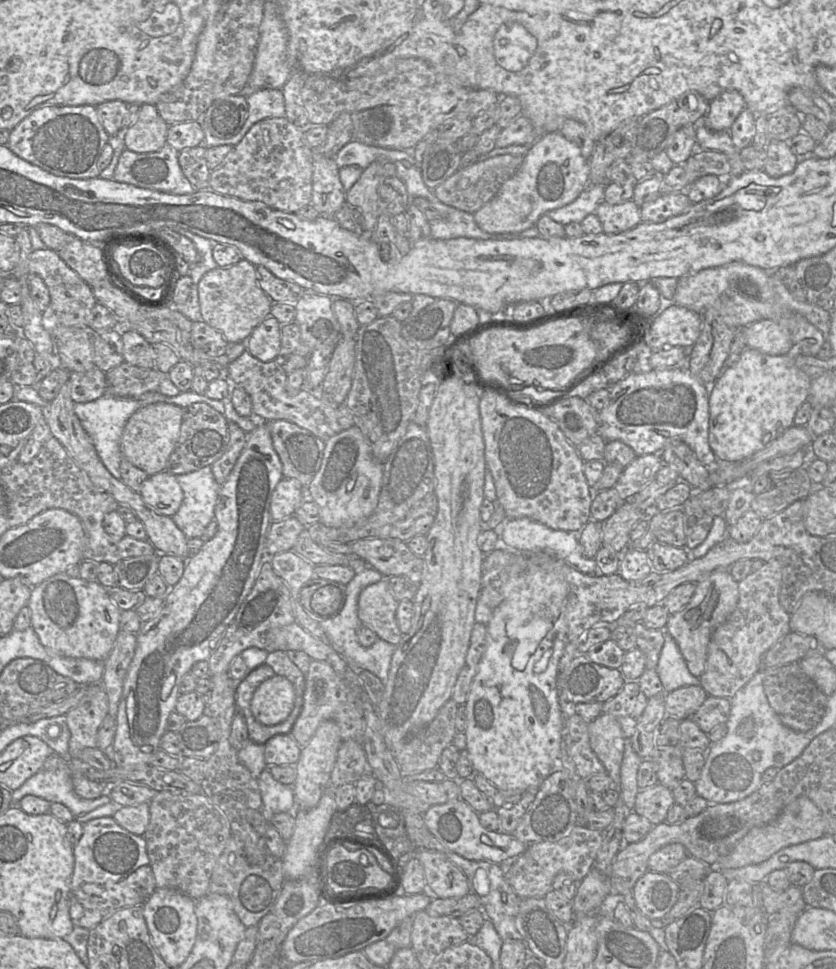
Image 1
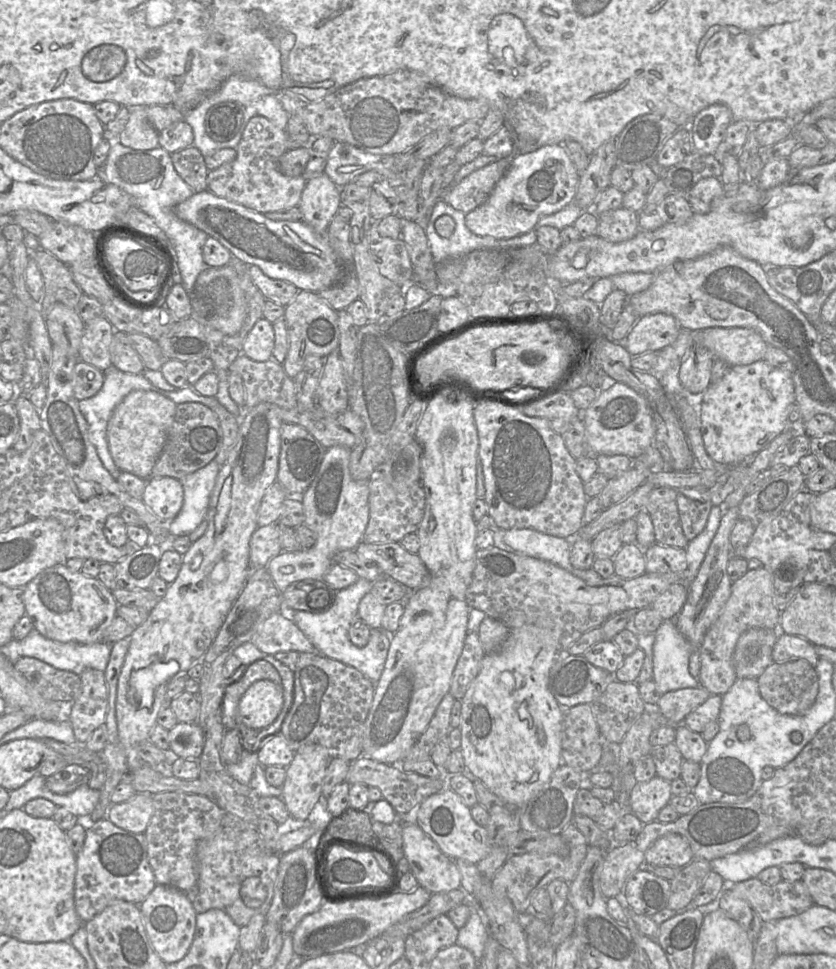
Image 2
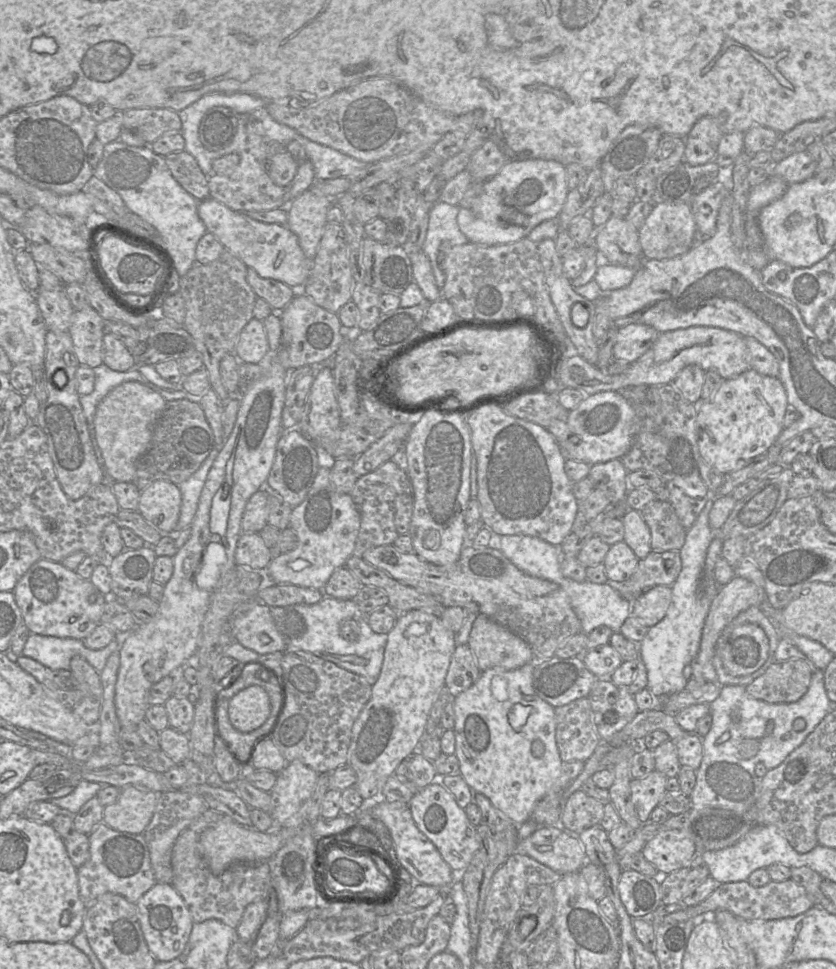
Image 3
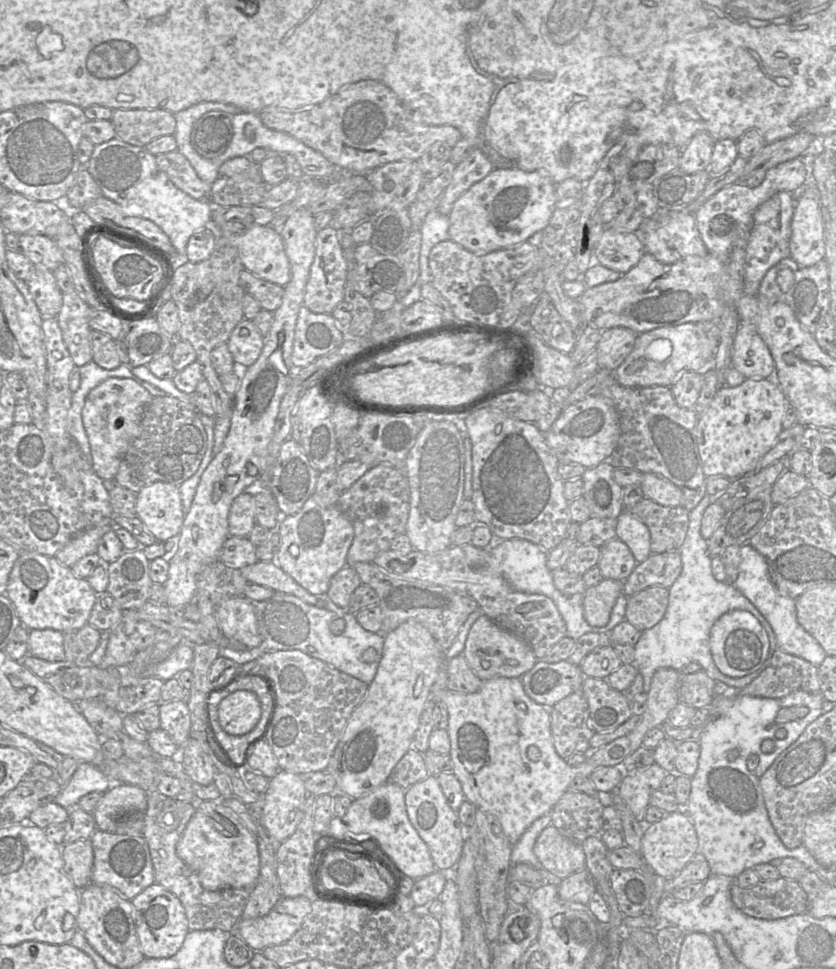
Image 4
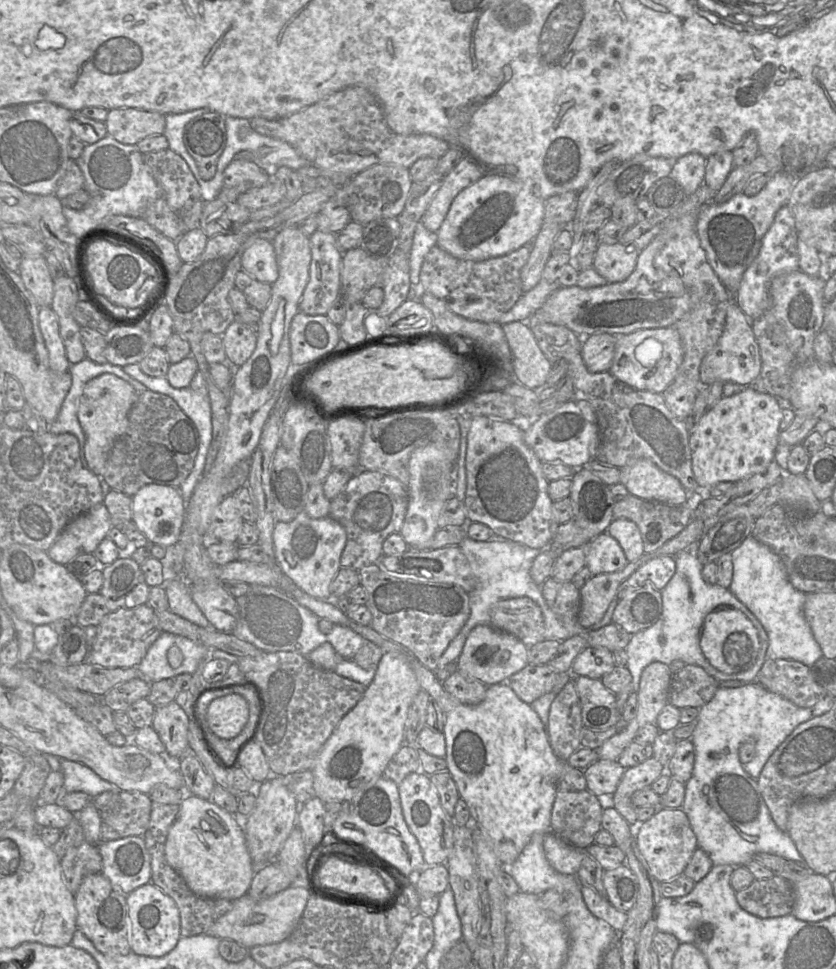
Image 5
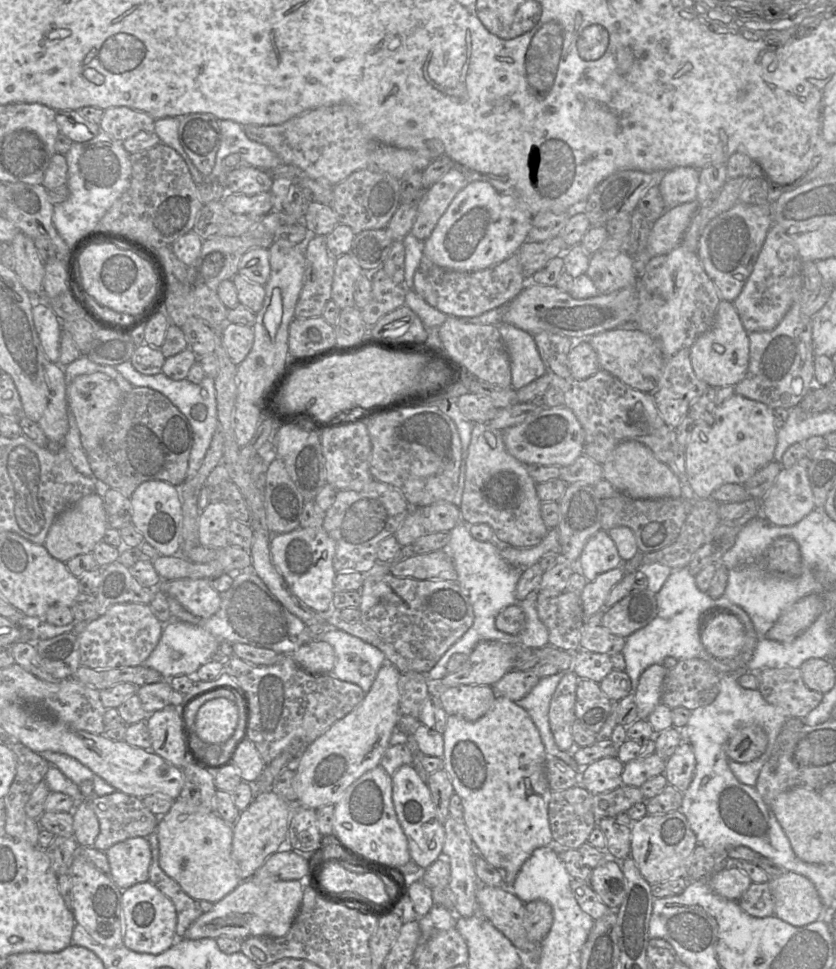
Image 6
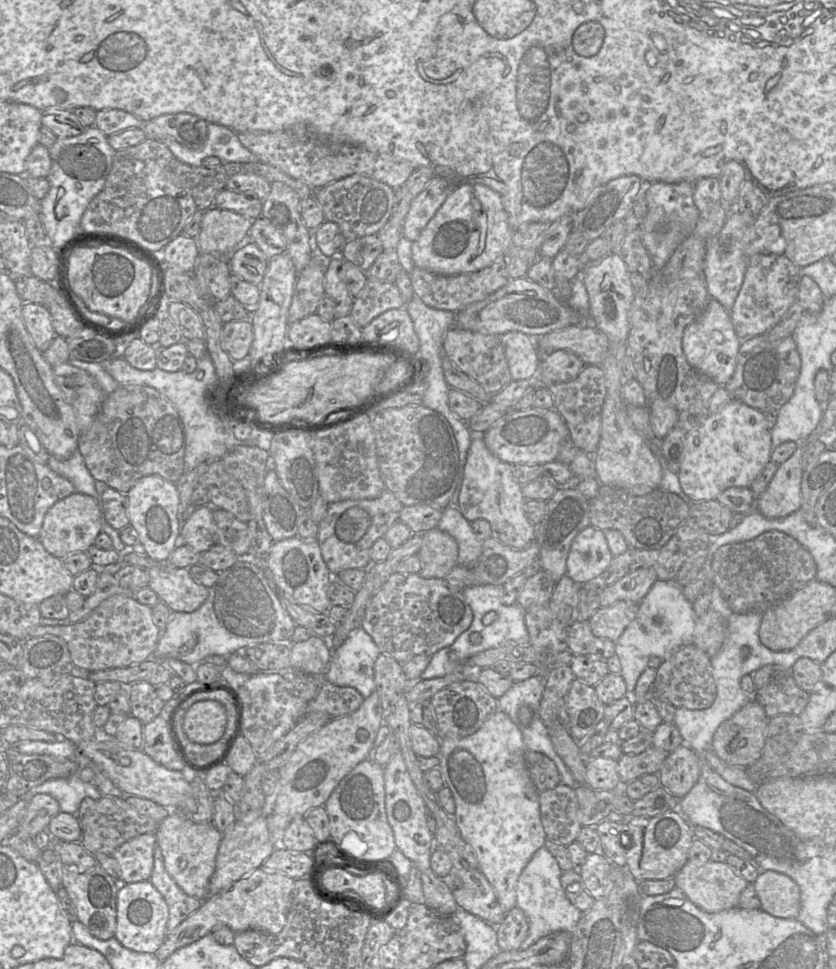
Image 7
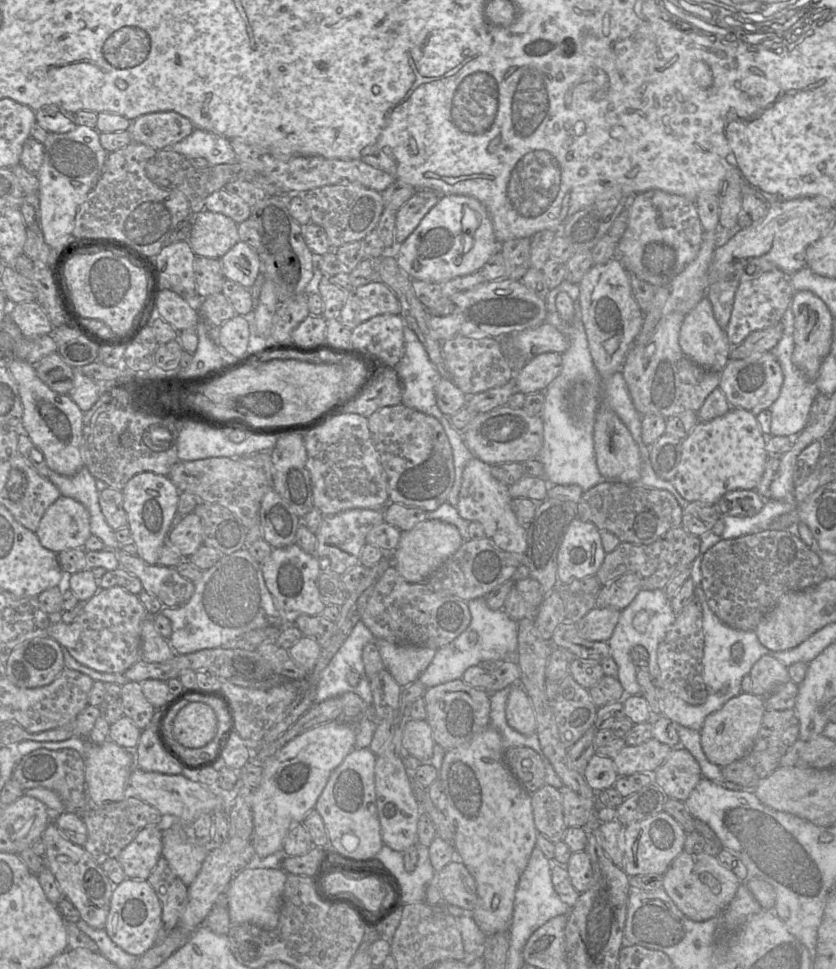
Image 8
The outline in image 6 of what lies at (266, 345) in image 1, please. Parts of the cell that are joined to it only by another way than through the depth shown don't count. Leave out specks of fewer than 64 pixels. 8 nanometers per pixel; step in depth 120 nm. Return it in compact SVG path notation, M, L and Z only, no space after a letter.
M226 322L220 329L222 344L235 365L239 365L248 355L254 343L252 327Z

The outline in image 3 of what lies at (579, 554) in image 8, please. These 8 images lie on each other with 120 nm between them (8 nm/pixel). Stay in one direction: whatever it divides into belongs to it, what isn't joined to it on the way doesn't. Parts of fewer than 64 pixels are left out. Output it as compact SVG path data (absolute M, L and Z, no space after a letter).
M624 541L611 545L603 561L608 579L617 582L630 579L639 560Z

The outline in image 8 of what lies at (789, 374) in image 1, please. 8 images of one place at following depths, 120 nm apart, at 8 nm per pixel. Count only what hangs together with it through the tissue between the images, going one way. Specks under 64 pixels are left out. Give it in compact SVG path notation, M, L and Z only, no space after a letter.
M732 407L722 416L698 422L683 439L681 458L672 484L688 502L708 505L716 505L724 494L733 490L756 490L768 459L766 440L756 415L742 408Z

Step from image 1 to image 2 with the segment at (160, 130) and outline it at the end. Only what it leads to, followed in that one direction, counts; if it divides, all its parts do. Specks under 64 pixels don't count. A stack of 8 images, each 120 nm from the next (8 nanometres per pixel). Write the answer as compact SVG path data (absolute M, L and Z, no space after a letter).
M146 107L131 108L129 120L118 141L136 150L151 150L159 146L159 132L148 120Z

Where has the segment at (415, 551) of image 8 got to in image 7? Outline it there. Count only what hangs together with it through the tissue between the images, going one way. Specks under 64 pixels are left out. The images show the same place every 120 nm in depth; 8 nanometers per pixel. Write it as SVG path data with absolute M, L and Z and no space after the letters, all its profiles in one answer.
M438 527L418 533L423 533L422 545L417 553L421 562L419 576L422 578L445 578L458 565L456 540Z

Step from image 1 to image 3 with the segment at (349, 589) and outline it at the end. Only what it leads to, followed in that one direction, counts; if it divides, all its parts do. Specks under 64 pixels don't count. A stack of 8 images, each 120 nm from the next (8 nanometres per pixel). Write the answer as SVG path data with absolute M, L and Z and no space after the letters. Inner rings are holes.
M324 596L315 604L270 607L270 612L278 631L285 640L285 652L308 651L345 670L363 676L370 685L378 680L384 660L387 634L378 634L371 629L366 616L360 615L354 600ZM347 619L355 619L359 624L360 635L356 641L349 642L340 635L340 625Z

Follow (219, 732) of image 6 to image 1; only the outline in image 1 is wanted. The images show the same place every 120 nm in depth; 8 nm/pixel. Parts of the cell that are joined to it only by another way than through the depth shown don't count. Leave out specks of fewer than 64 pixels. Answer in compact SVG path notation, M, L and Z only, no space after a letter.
M275 675L262 682L254 692L251 712L259 723L277 725L290 715L294 702L293 684L286 677Z

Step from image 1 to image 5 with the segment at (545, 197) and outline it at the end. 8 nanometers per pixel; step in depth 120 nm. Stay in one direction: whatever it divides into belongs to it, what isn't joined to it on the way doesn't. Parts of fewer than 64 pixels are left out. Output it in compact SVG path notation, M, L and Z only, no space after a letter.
M486 174L462 190L453 200L438 229L437 245L452 256L464 260L485 260L506 255L534 240L544 224L545 200L536 196L529 185L498 174Z

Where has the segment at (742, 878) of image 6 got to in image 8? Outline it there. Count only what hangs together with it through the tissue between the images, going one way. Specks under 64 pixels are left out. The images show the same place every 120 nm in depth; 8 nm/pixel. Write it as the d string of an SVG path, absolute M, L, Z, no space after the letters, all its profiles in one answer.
M682 851L662 876L662 887L667 895L686 917L696 922L706 921L721 914L733 900L742 883L716 856L704 851L697 854Z

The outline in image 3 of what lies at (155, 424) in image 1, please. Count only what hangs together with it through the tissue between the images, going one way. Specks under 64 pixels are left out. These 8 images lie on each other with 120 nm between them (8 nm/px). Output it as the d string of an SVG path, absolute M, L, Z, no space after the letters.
M124 382L112 389L98 404L94 416L96 440L109 475L116 482L132 482L138 460L149 448L155 424L166 400L156 391L136 382Z

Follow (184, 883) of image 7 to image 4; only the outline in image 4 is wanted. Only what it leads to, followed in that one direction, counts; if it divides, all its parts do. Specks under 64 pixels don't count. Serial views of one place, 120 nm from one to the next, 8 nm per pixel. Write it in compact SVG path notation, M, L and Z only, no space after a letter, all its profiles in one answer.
M222 798L221 800L198 801L196 811L176 845L176 853L197 874L202 887L208 891L229 888L252 889L261 879L257 842L233 811L222 804Z

